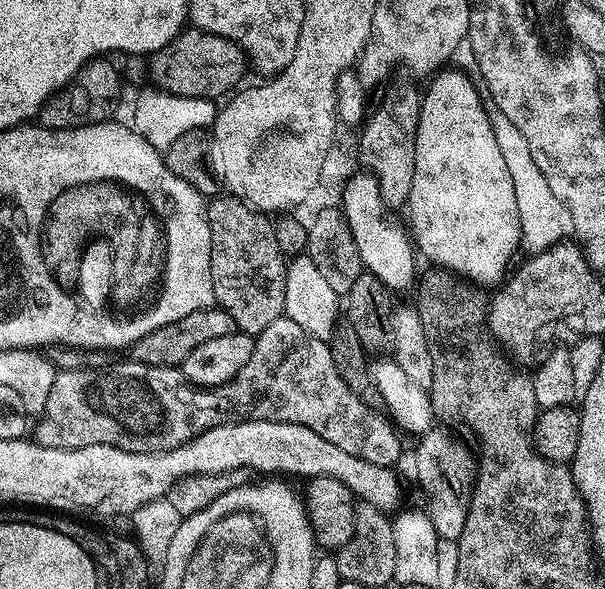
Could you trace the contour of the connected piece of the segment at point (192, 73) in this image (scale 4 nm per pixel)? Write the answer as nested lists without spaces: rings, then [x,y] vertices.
[[[186,28],[171,44],[156,50],[148,62],[149,74],[153,77],[152,85],[156,89],[166,90],[175,96],[221,100],[242,85],[241,77],[247,67],[247,55],[237,43],[223,36]]]

